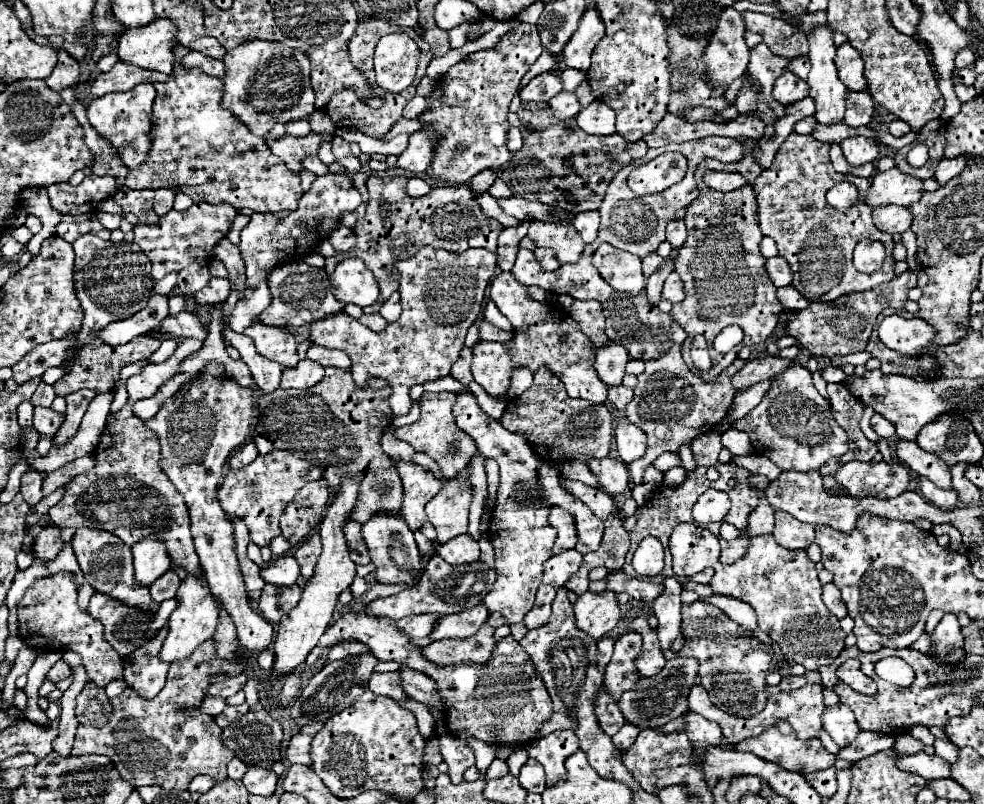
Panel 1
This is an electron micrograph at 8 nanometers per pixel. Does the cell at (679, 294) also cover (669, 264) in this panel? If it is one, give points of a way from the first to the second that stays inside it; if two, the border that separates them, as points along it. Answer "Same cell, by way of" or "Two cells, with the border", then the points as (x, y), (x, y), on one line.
Two cells, with the border (662, 297), (662, 289), (665, 280), (669, 277), (669, 274), (671, 274), (671, 272), (675, 271)

